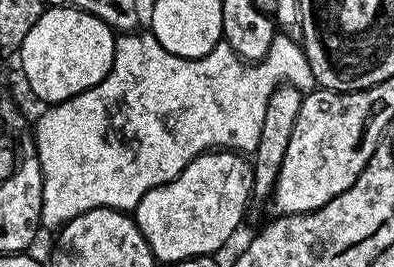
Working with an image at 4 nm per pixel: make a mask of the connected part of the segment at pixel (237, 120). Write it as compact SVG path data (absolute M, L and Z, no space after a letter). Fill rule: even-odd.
M149 32L120 33L115 39L115 55L113 56L112 70L108 72L108 75L95 87L90 87L64 102L48 105L44 115L34 123L36 150L34 150L34 153L39 159L41 172L43 173L40 223L44 227L55 226L54 228L59 228L90 210L106 208L124 212L134 211L135 206L141 200L141 196L145 196L145 192L174 180L198 154L206 154L212 148L222 148L236 152L255 151L257 140L261 140L261 128L265 125L265 108L269 108L269 100L275 89L286 84L296 86L298 90L310 92L317 86L313 72L309 68L307 53L304 52L302 45L296 39L294 42L287 34L290 33L276 33L267 55L259 62L249 63L239 58L237 52L233 52L233 48L225 41L218 42L213 48L213 52L209 52L203 58L182 58L165 52L165 48L161 48L161 44L157 44L157 40Z

